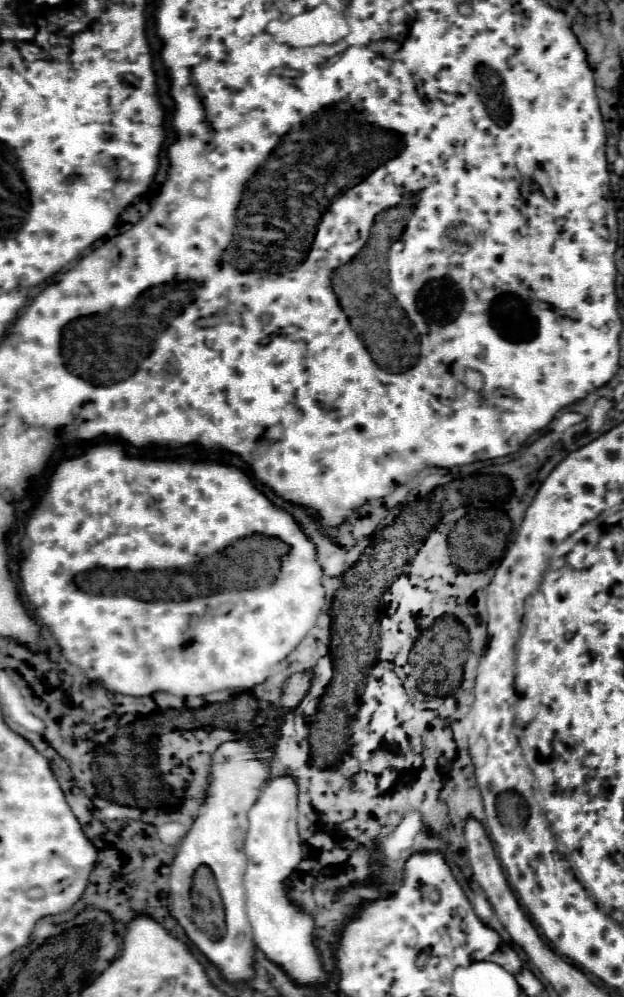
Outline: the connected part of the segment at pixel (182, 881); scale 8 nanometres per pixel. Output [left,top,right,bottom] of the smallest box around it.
[171,735,273,981]

